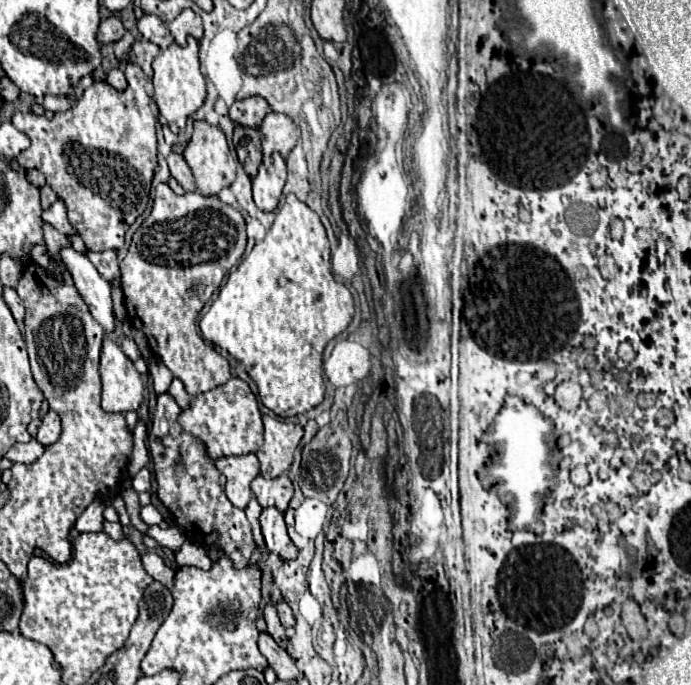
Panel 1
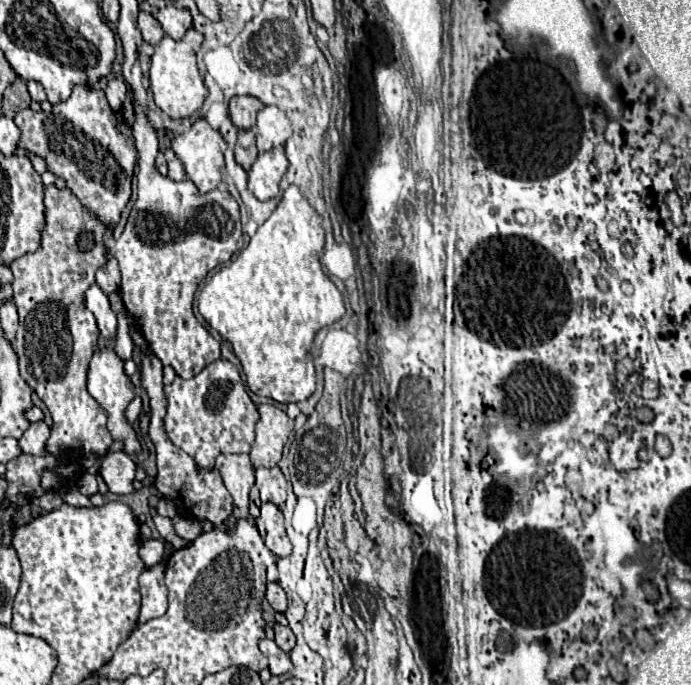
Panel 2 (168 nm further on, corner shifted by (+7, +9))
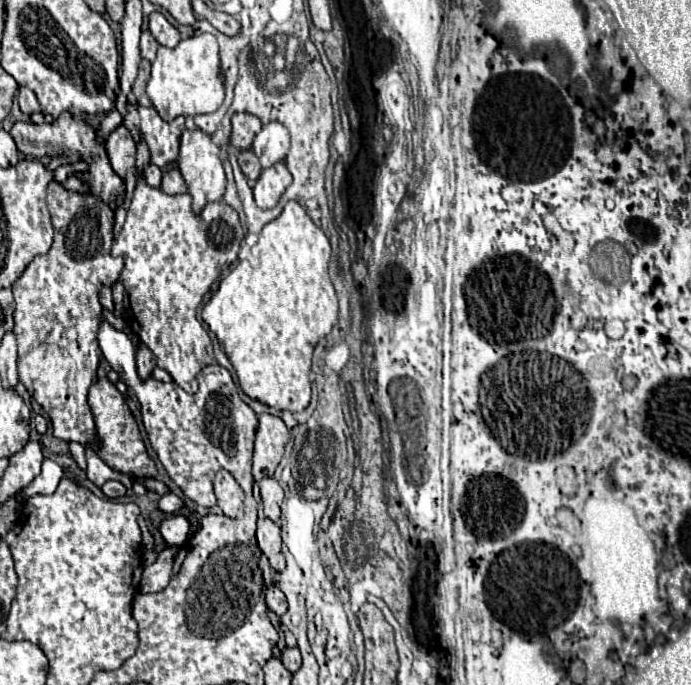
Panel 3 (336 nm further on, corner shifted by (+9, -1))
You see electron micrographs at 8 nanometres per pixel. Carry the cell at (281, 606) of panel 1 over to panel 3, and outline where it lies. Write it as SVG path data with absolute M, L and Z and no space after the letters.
M270 584L270 586L268 586L268 590L266 590L266 604L268 604L268 608L270 608L274 614L278 614L278 616L282 616L282 614L286 612L286 608L288 608L286 596L282 594L282 590L280 590L276 584Z

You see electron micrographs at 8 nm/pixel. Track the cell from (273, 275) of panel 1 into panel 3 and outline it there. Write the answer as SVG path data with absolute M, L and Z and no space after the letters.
M290 200L282 214L262 228L258 242L250 248L250 256L240 260L204 306L202 320L224 346L242 392L252 400L288 412L302 412L310 404L310 360L314 346L330 334L338 320L338 298L328 276L328 260L330 240L310 220L306 210Z

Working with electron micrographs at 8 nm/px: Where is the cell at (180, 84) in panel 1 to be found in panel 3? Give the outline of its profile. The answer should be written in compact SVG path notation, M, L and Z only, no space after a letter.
M200 34L180 40L176 48L160 46L158 58L152 64L146 94L166 122L172 122L176 116L196 116L218 110L224 100L224 76L216 38L212 34Z

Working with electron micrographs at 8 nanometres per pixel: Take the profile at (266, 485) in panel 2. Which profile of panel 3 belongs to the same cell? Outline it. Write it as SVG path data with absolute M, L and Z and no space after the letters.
M262 478L260 482L262 492L262 504L264 504L264 516L270 520L280 518L280 504L284 500L284 490L274 478Z

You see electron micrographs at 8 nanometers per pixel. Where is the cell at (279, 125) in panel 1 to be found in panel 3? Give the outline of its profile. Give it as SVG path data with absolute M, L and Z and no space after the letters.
M270 122L262 126L260 134L254 138L252 152L258 156L262 168L274 166L276 162L282 162L290 148L290 134L280 122Z

